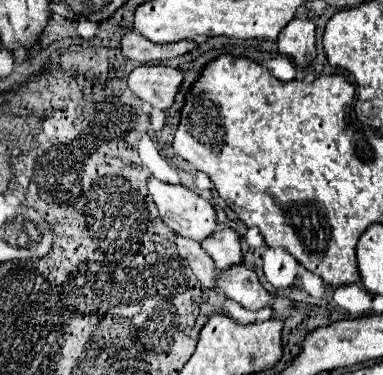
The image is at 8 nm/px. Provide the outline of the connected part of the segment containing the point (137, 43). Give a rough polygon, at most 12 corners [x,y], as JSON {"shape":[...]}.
{"shape":[[136,32],[120,40],[122,54],[154,64],[190,52],[192,40],[154,44]]}

